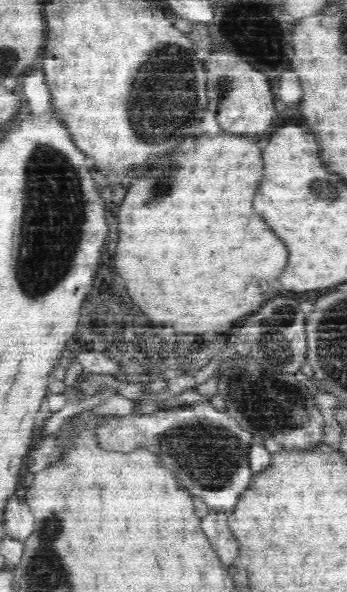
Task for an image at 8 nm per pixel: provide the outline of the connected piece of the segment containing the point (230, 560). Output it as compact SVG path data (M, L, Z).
M211 510L208 516L201 520L201 527L212 545L212 548L218 552L220 560L224 566L230 566L236 562L240 556L240 547L237 546L236 537L232 534L228 517L231 511Z

